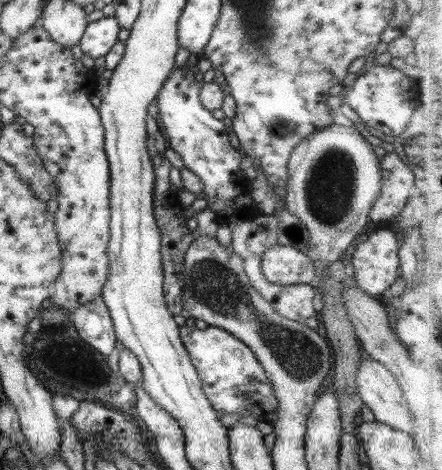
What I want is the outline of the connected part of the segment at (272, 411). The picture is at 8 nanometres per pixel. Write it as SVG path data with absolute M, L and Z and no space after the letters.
M180 326L180 336L200 377L202 391L218 418L236 412L241 416L253 416L257 418L256 421L274 424L279 401L274 396L274 388L266 371L248 346L239 338L214 326L208 326L205 330Z

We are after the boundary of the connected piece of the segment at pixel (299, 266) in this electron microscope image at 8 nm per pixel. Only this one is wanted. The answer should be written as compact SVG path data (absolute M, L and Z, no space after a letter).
M276 244L266 250L266 253L262 253L261 262L262 274L271 284L318 285L314 263L296 248Z

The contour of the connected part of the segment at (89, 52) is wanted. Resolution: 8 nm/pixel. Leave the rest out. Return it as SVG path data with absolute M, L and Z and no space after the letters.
M115 16L89 22L79 43L82 52L94 60L106 56L112 46L119 42L120 29Z

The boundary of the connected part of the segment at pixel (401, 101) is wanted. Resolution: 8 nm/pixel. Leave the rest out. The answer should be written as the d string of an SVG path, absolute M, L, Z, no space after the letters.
M372 65L365 68L365 72L352 79L351 88L346 91L345 103L358 114L365 126L376 128L382 134L397 137L408 128L412 113L418 108L417 102L410 102L417 94L406 84L408 78L404 76L404 65Z

